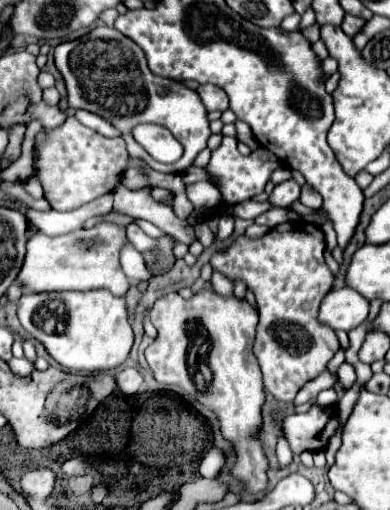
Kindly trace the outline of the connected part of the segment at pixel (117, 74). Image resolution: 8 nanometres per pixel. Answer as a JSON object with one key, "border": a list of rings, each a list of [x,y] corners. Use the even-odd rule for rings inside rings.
{"border":[[[101,25],[89,31],[85,39],[65,41],[57,45],[55,65],[67,83],[69,105],[73,109],[87,109],[109,119],[117,129],[121,129],[129,155],[143,159],[151,169],[161,173],[177,173],[177,171],[181,173],[193,163],[197,153],[207,147],[211,129],[209,129],[207,109],[201,103],[199,93],[185,87],[181,81],[153,75],[147,67],[147,59],[143,57],[139,45],[123,37],[123,33],[119,33],[117,29]],[[137,123],[165,125],[175,135],[175,139],[183,145],[185,149],[183,157],[173,165],[155,161],[131,135],[131,127]]]}

